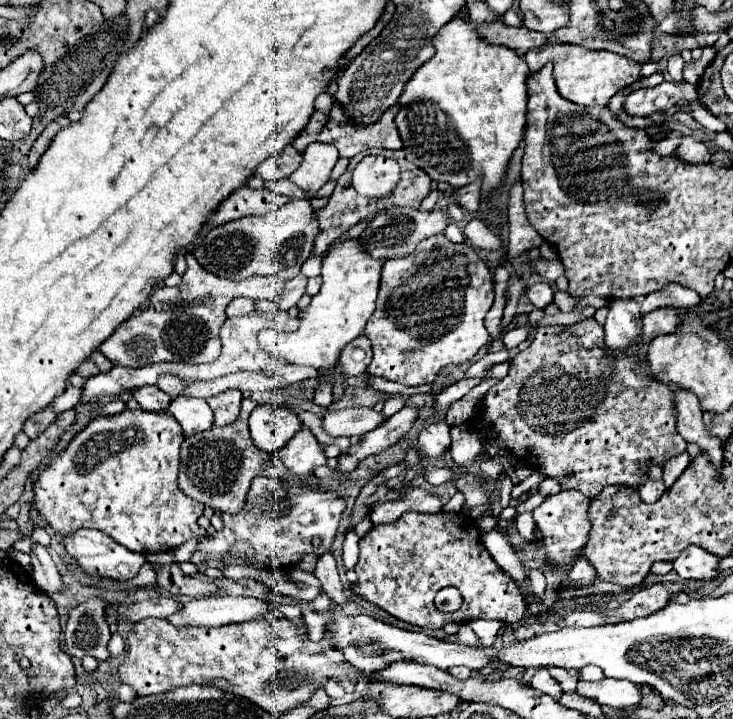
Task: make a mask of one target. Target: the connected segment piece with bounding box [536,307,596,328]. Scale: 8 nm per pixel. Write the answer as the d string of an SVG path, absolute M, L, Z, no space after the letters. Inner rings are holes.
M586 307L581 309L580 311L570 311L567 313L558 312L555 315L547 316L545 315L537 324L538 327L542 327L544 325L560 325L560 326L568 326L572 325L582 319L587 319L588 317L592 317L596 309L594 307Z

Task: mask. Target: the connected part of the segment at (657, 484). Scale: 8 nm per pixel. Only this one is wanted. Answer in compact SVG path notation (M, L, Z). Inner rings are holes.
M646 479L646 483L642 483L642 487L638 489L640 499L642 499L644 503L656 503L656 501L662 497L664 491L666 491L666 487L664 487L662 479L658 479L658 481Z

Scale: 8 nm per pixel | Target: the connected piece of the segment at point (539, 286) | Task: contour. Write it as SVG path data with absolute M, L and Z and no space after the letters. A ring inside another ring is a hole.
M544 281L542 283L534 283L532 287L528 287L524 291L524 295L526 295L526 301L532 303L534 307L538 307L538 309L546 307L552 301L552 297L554 297L552 287L548 283L544 283Z

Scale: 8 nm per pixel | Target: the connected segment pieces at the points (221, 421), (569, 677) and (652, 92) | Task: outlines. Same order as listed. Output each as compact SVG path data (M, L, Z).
M228 389L224 393L208 397L206 401L214 411L214 425L230 425L240 413L242 393L238 389Z
M550 667L550 675L560 683L560 687L564 689L564 693L572 693L576 691L576 671L566 671L562 667Z
M664 81L656 87L632 91L624 99L624 111L632 117L636 117L636 115L648 117L656 111L666 113L672 105L676 105L680 101L694 101L694 99L698 99L696 85L692 85L692 83L678 85L678 83Z

